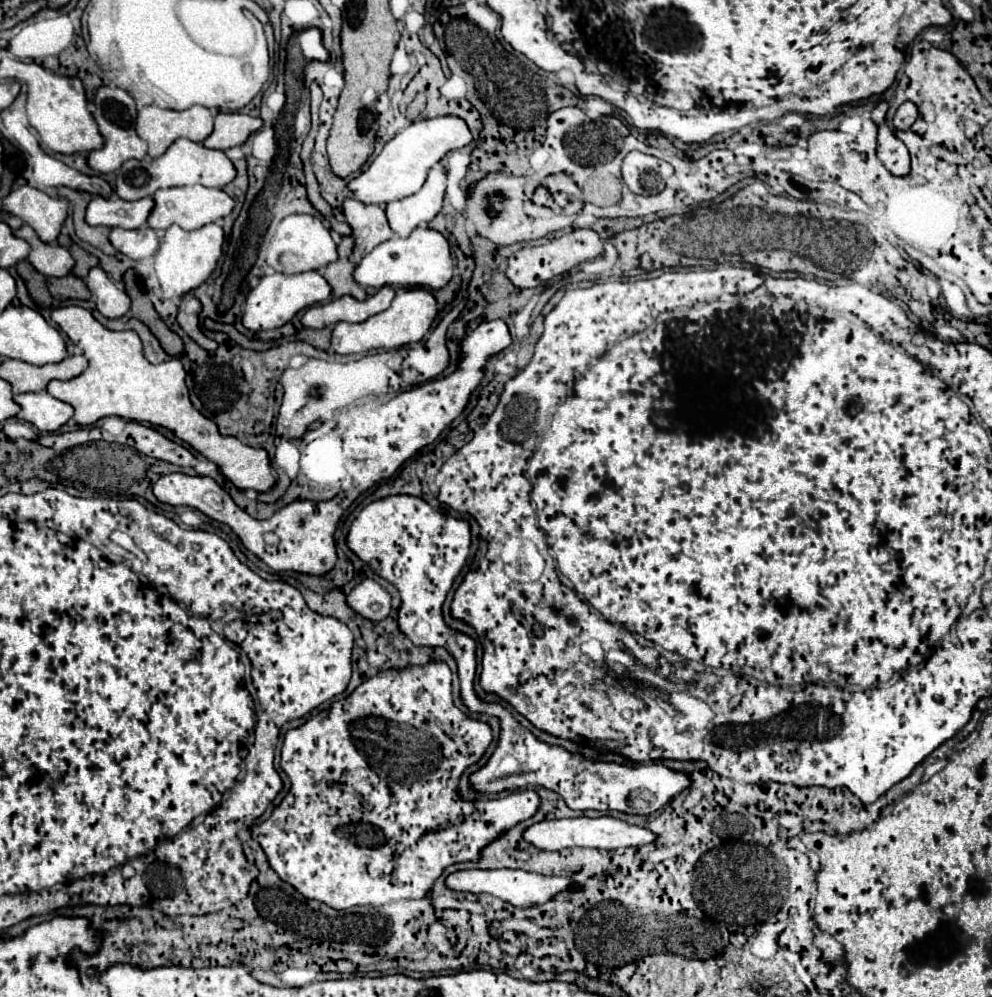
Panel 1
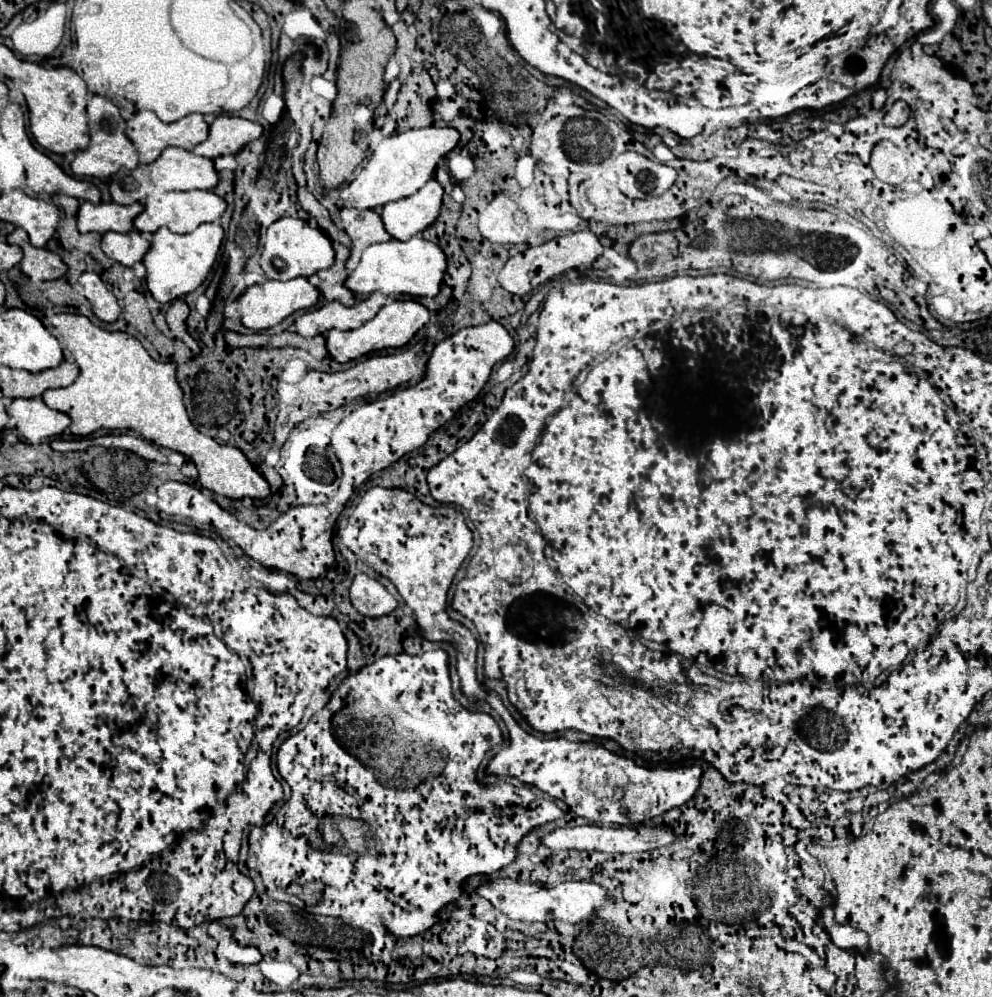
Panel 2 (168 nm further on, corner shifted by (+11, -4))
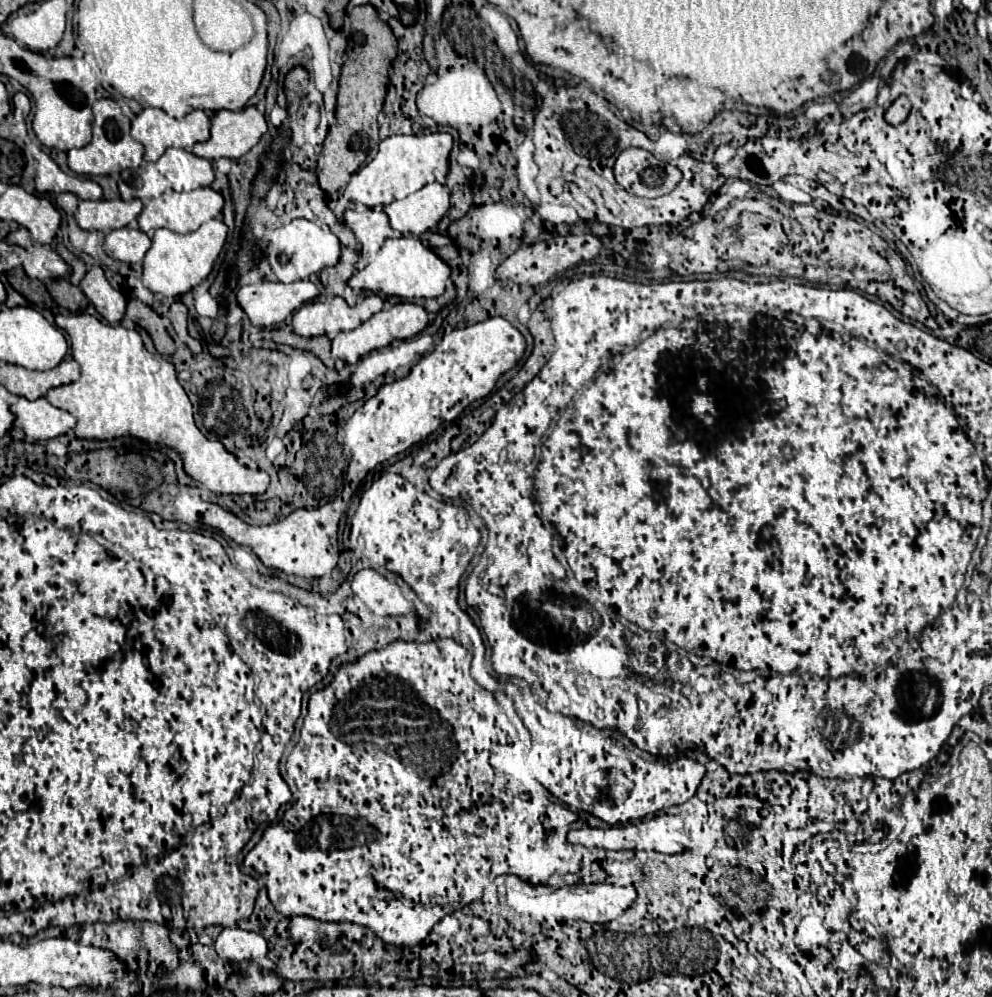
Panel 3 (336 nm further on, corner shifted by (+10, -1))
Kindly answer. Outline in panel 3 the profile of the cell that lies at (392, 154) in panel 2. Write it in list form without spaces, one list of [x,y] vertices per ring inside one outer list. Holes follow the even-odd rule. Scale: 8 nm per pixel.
[[[445,132],[389,136],[379,142],[377,156],[351,176],[347,184],[347,194],[353,202],[361,202],[365,206],[387,206],[393,200],[401,200],[417,192],[423,184],[435,182],[435,172],[447,174],[451,146],[453,138]]]

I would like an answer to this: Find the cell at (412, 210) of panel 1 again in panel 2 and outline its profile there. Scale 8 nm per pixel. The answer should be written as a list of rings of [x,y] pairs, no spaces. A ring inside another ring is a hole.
[[[430,179],[414,195],[386,203],[384,207],[378,209],[378,213],[382,217],[386,231],[394,239],[406,241],[412,235],[424,231],[428,225],[432,225],[432,221],[440,213],[442,197],[444,187],[438,181]]]

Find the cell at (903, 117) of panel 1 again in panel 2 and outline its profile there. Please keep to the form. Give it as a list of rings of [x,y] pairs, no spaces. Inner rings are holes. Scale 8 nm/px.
[[[896,101],[890,105],[890,109],[886,111],[884,115],[884,125],[888,127],[898,127],[898,125],[904,125],[910,117],[910,109],[904,101]]]

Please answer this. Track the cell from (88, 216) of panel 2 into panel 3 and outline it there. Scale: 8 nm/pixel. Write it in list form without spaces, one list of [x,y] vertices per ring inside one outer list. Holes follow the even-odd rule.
[[[139,198],[131,202],[123,200],[81,200],[77,212],[77,224],[83,230],[101,230],[111,232],[123,226],[129,226],[143,209]]]

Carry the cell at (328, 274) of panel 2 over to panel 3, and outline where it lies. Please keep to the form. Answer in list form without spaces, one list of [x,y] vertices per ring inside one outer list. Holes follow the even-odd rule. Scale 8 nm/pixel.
[[[345,246],[343,252],[341,252],[341,260],[333,268],[323,268],[321,270],[319,280],[327,288],[327,294],[331,294],[331,296],[343,296],[343,288],[347,286],[347,280],[351,278],[357,260],[359,260],[357,252]]]

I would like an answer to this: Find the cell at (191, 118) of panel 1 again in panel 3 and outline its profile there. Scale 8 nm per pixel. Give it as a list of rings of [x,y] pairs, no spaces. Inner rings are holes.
[[[145,108],[143,112],[139,112],[133,118],[133,128],[131,128],[131,136],[141,142],[145,146],[145,160],[147,162],[155,162],[157,158],[163,156],[163,152],[167,148],[185,148],[189,150],[193,144],[197,142],[205,142],[209,140],[209,116],[203,110],[193,110],[189,112],[183,120],[175,120],[171,116],[167,116],[163,110],[157,108]]]

